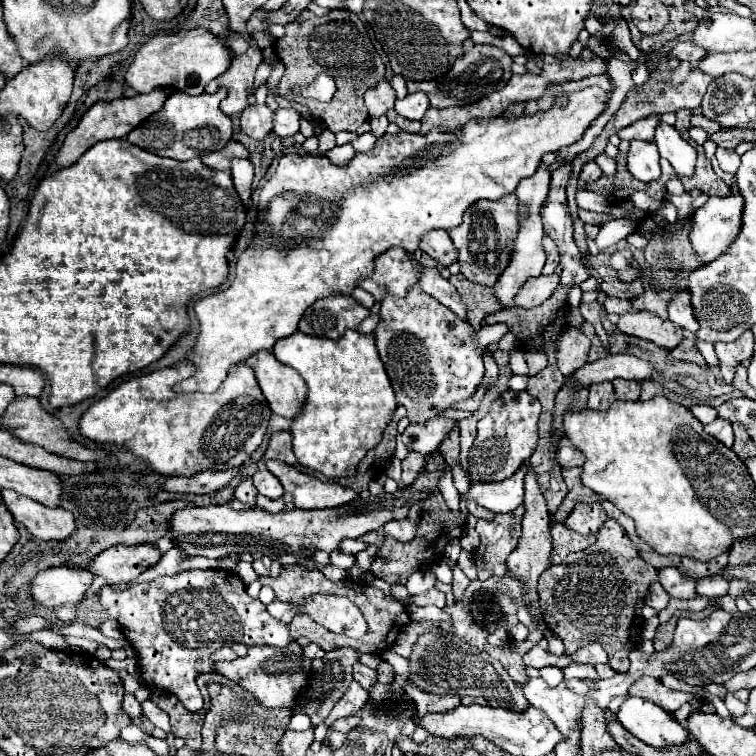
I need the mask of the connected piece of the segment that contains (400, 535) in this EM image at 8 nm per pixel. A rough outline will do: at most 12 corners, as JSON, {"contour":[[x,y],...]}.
{"contour":[[403,518],[383,526],[399,542],[415,538],[417,522]]}

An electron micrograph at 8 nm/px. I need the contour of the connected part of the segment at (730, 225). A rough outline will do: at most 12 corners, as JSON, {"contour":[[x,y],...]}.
{"contour":[[711,196],[693,214],[701,264],[739,236],[743,198]]}

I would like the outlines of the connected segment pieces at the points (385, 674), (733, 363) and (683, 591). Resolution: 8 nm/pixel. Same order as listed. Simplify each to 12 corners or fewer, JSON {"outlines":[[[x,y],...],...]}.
{"outlines":[[[387,662],[379,664],[381,684],[393,684],[395,672]],[[753,332],[715,344],[723,380],[731,384],[737,366],[753,356]],[[677,568],[659,570],[671,598],[695,598],[695,580]]]}

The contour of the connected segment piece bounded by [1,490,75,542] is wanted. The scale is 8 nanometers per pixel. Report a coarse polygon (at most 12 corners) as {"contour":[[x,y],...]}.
{"contour":[[1,490],[15,522],[37,540],[63,542],[75,518],[11,490]]}

